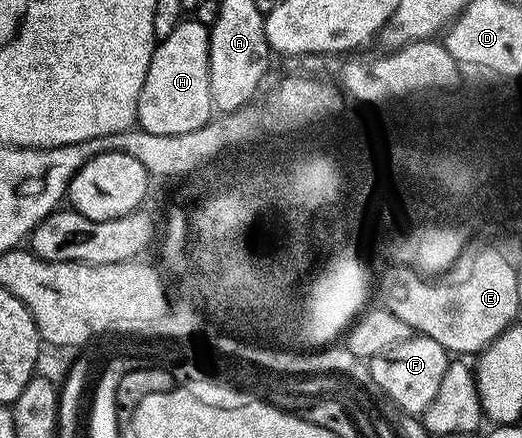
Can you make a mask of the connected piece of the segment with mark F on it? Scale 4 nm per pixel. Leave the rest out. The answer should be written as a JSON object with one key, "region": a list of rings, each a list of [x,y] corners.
{"region":[[[415,334],[369,359],[374,389],[379,389],[382,397],[399,407],[404,415],[422,416],[433,396],[437,396],[437,387],[441,385],[441,376],[445,376],[448,361],[449,351],[437,344],[437,340]]]}

